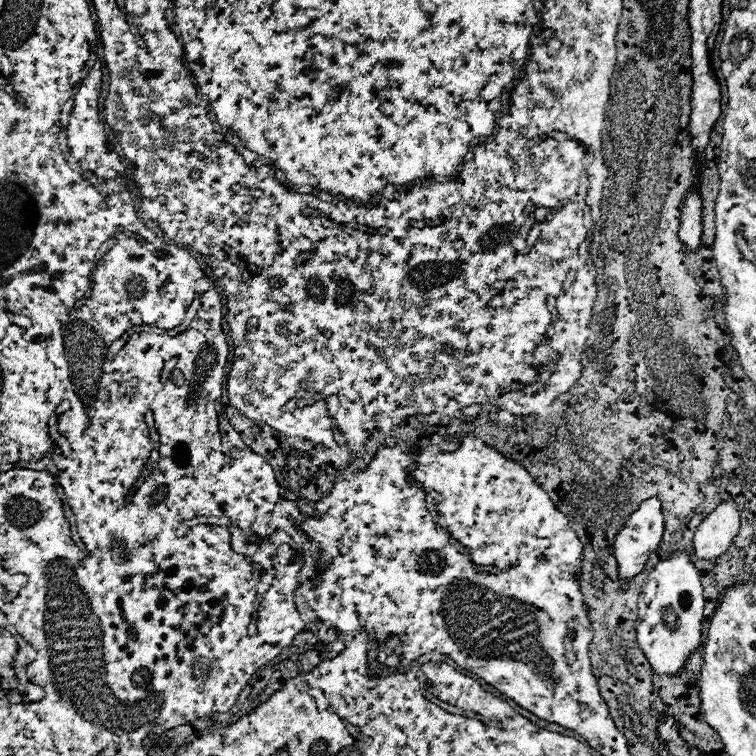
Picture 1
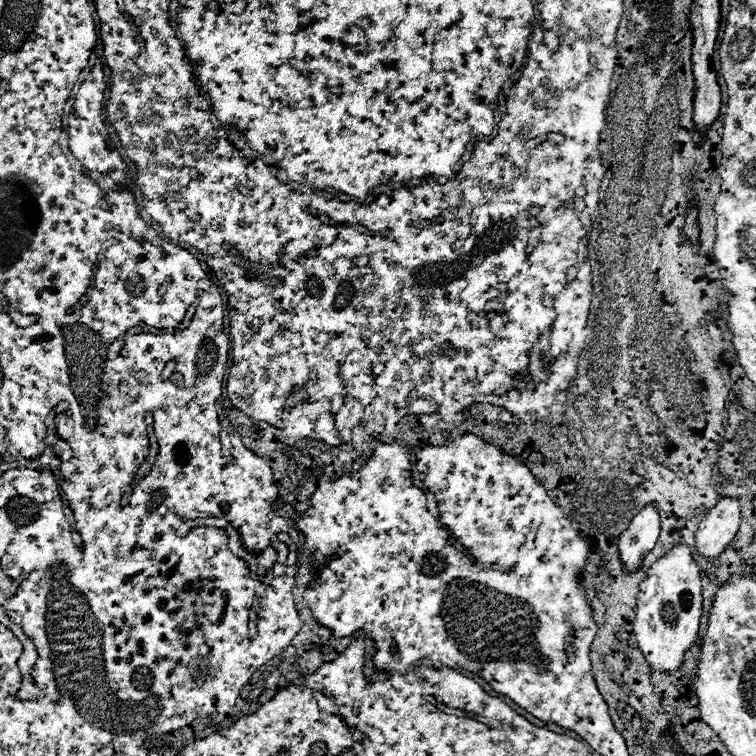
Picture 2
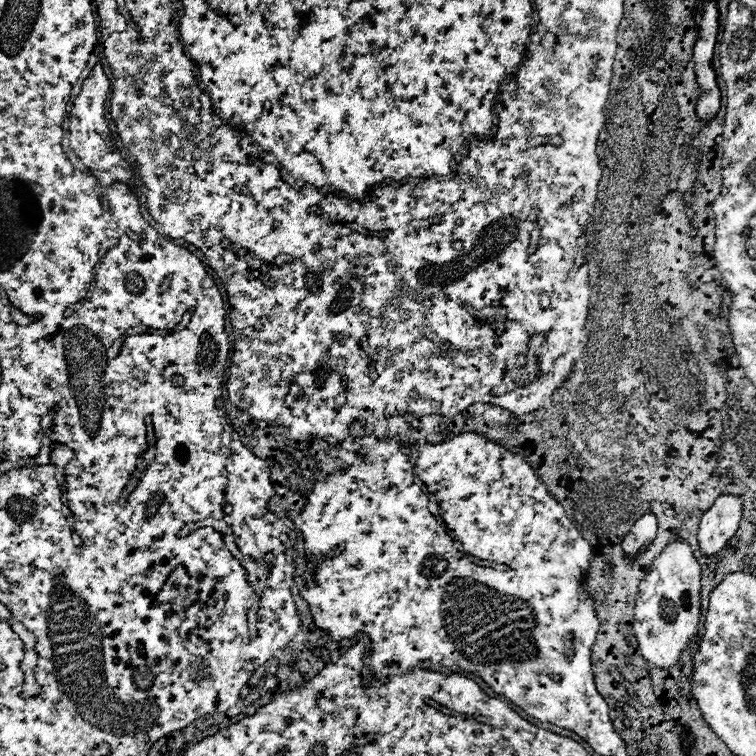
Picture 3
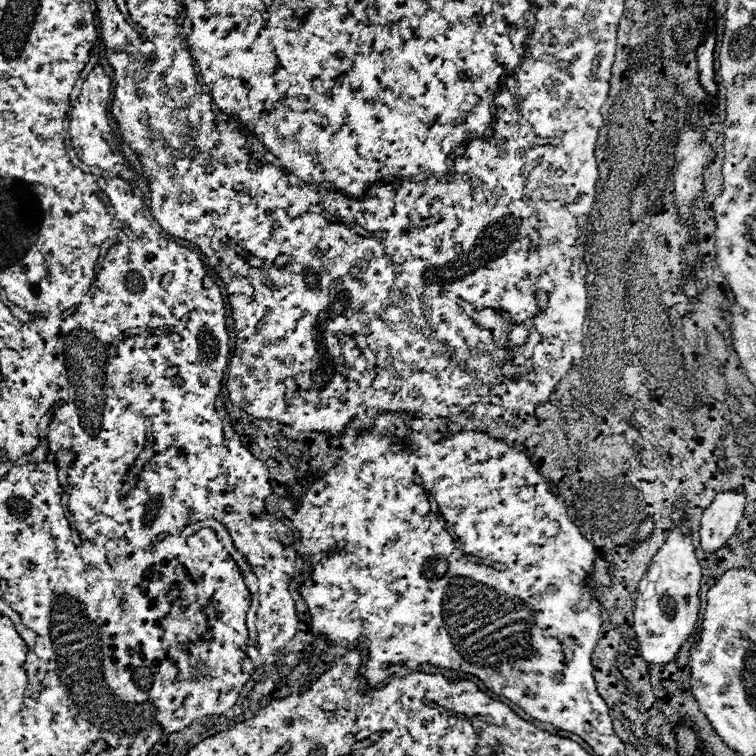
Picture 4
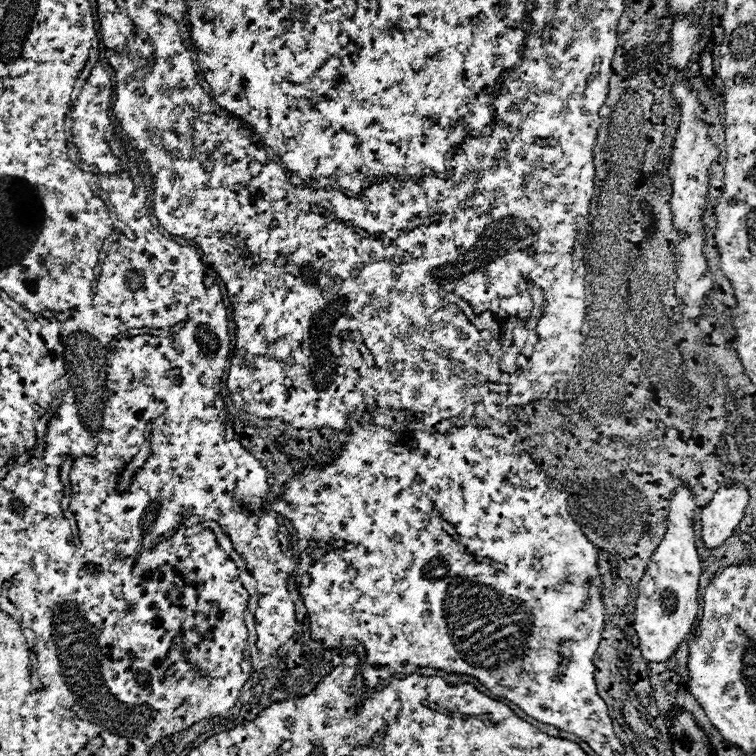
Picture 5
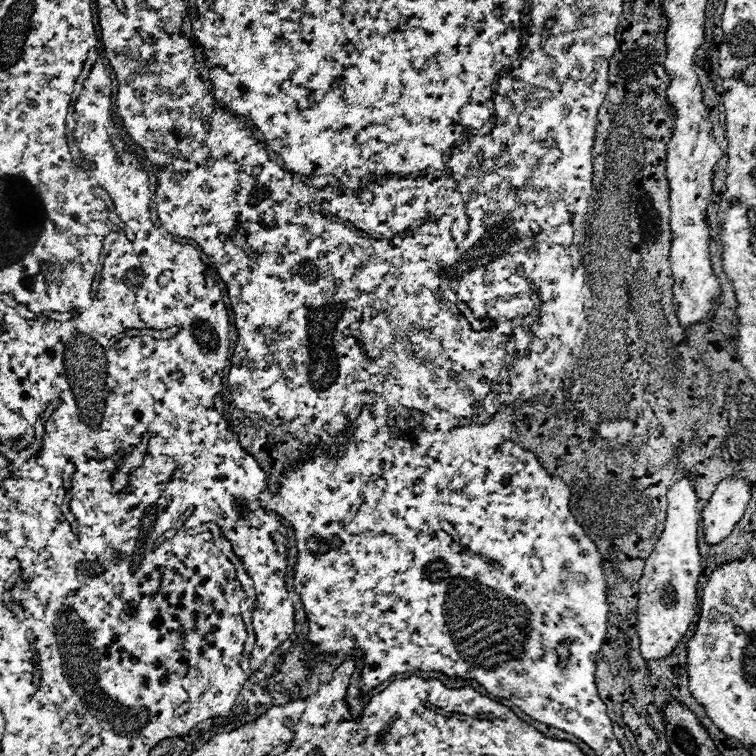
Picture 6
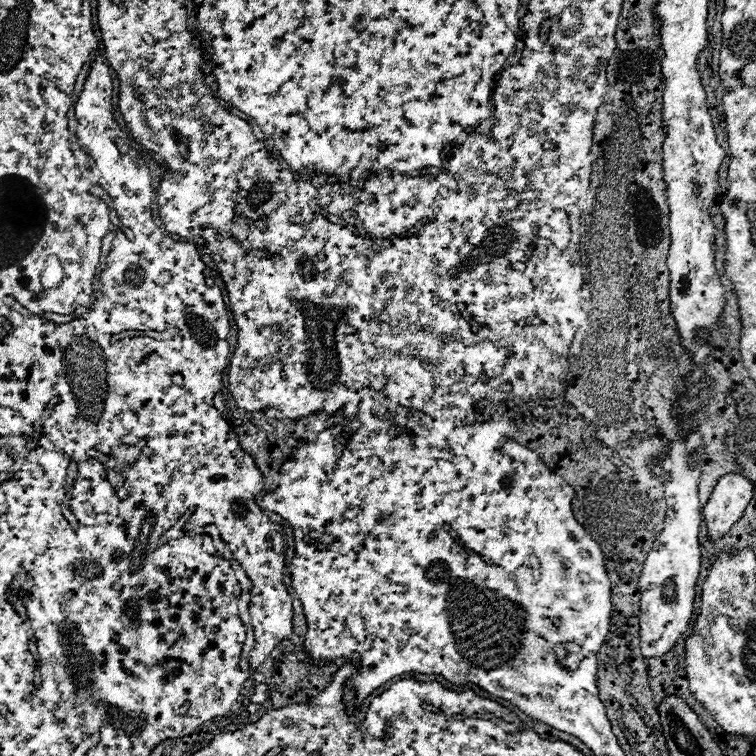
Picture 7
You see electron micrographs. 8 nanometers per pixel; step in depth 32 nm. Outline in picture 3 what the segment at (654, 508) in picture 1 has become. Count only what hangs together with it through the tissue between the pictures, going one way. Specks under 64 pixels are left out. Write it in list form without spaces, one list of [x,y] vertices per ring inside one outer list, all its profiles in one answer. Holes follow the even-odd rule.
[[[646,512],[642,518],[636,520],[632,532],[624,538],[622,548],[624,548],[626,554],[630,554],[630,556],[636,554],[638,548],[650,544],[650,542],[656,538],[656,530],[658,530],[658,526],[656,526],[656,516],[654,516],[652,512]]]

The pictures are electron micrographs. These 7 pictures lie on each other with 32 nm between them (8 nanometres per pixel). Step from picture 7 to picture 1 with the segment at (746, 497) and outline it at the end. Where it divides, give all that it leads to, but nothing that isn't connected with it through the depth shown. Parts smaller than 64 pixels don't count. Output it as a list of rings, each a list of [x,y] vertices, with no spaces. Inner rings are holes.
[[[720,502],[694,532],[694,554],[702,560],[718,558],[728,550],[740,528],[740,512],[736,502]]]

